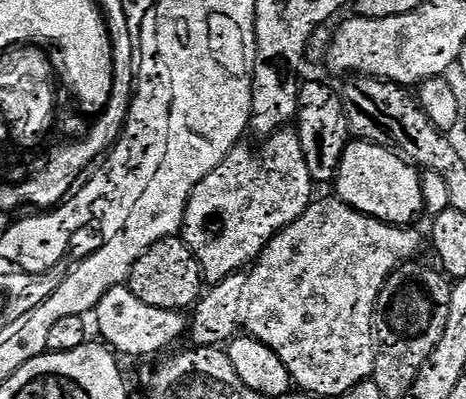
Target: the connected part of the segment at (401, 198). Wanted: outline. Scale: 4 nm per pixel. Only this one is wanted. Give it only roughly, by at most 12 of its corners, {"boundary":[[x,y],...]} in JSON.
{"boundary":[[354,140],[336,167],[337,197],[409,227],[424,210],[419,171]]}

